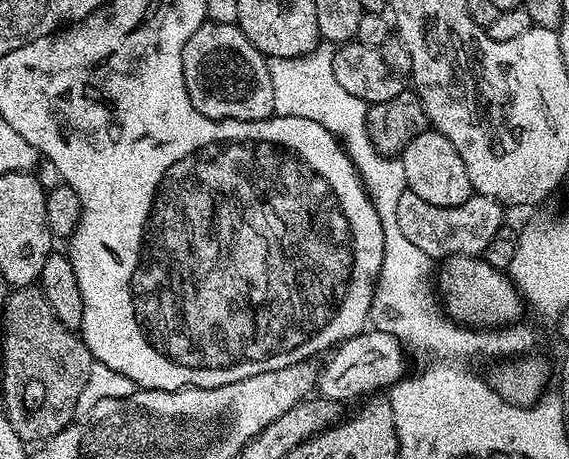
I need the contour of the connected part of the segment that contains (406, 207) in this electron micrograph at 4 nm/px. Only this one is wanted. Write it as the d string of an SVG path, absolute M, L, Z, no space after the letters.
M407 189L401 200L397 200L397 224L401 227L401 233L432 260L446 260L459 254L479 256L489 240L493 240L493 236L497 236L499 229L504 226L503 210L504 203L484 194L472 193L465 204L438 206L425 204L421 196Z

